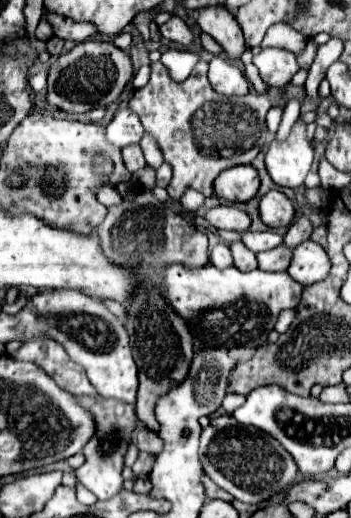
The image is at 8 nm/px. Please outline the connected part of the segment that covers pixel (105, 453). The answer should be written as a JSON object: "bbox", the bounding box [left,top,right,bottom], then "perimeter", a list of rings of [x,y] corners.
{"bbox":[74,396,138,500],"perimeter":[[[74,396],[74,400],[92,414],[96,432],[92,440],[84,446],[86,462],[76,470],[76,478],[82,486],[86,486],[90,492],[98,496],[98,500],[110,500],[122,490],[122,468],[124,468],[124,456],[128,452],[128,446],[134,442],[132,434],[138,428],[138,418],[134,412],[134,406],[118,402],[118,400],[106,400],[100,396]]]}

